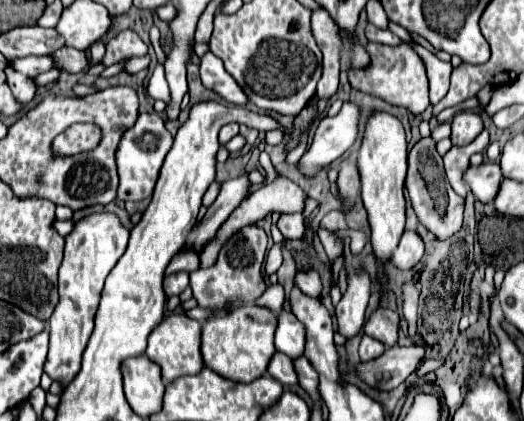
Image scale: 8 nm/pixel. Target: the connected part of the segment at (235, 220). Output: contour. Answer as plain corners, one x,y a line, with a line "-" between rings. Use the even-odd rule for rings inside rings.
281,172
277,174
277,178
267,184
267,186
261,186
259,190
255,190
249,198
245,198
245,202
241,202
241,206
227,218
227,222
223,222
223,226
219,228
217,232
217,238
213,242
209,242
205,246
205,250
201,252
201,266
211,266
217,258
217,250
221,248
221,242
225,242
225,238
229,238
229,234
233,234
233,230
239,230
241,226
247,226
249,222
257,222
261,220
263,216
267,216
269,212
303,212
305,210
305,200
307,200
307,194
297,186
293,184
291,180
287,180

